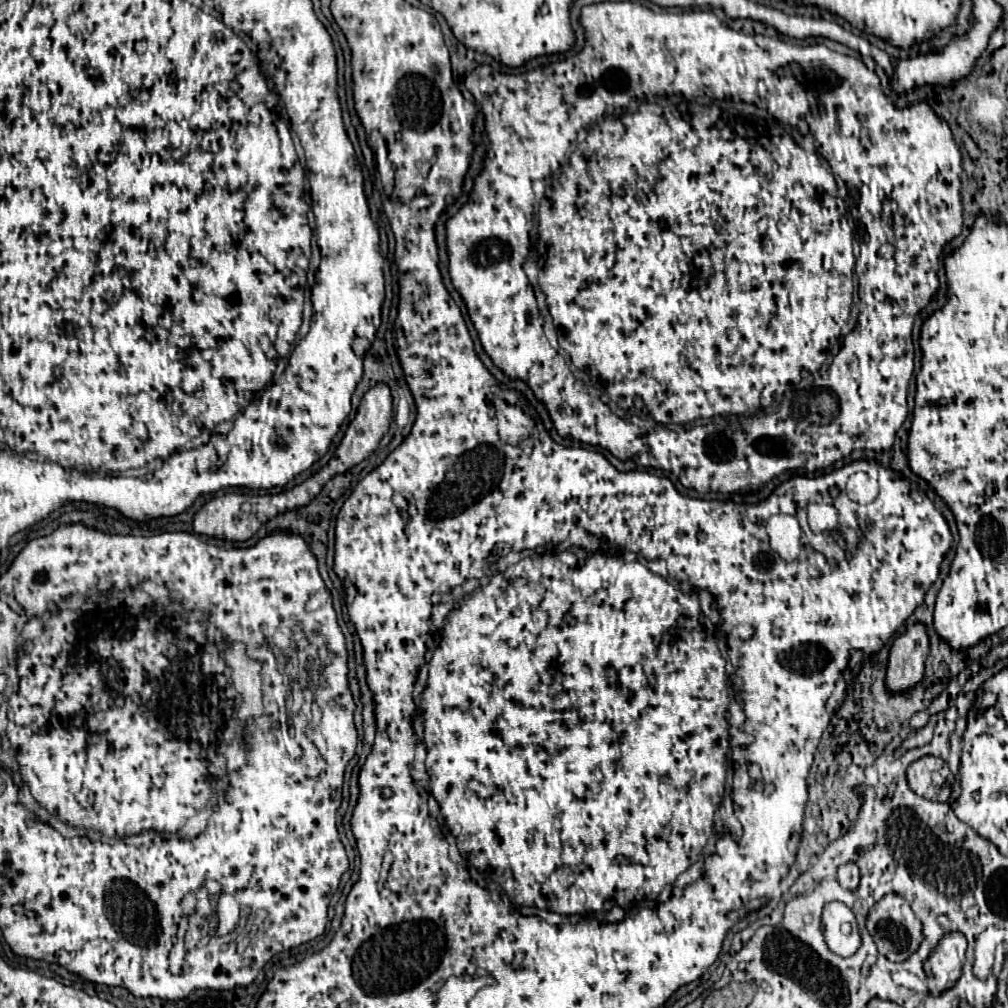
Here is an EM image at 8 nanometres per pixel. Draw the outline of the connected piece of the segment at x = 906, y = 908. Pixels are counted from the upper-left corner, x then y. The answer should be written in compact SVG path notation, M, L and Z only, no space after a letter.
M894 892L882 896L870 908L866 928L868 928L870 936L874 938L874 942L878 946L878 952L884 954L892 962L904 962L918 948L918 944L922 940L922 924L920 924L920 920L914 916L910 904L900 894L894 894Z

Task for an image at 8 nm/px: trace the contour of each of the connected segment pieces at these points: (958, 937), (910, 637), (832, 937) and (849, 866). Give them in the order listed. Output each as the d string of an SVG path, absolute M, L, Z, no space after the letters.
M946 934L942 942L934 948L934 954L926 960L924 972L928 980L928 990L932 994L940 994L954 986L954 982L960 978L962 958L966 952L966 938L964 934Z
M920 622L908 626L906 632L894 640L890 648L886 676L886 684L892 692L904 692L922 680L928 650L928 630Z
M828 902L822 914L822 932L830 950L838 956L852 956L860 948L860 934L852 910L842 902Z
M846 862L838 868L838 882L842 888L848 888L848 890L854 890L860 882L860 872L858 872L858 866L854 862Z

